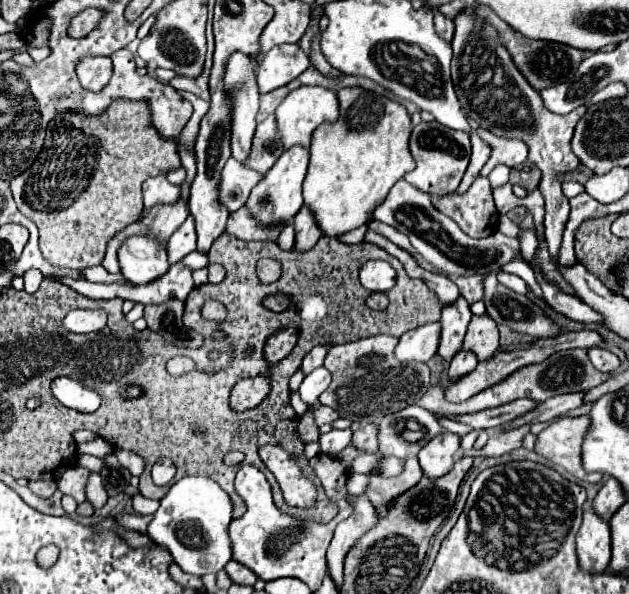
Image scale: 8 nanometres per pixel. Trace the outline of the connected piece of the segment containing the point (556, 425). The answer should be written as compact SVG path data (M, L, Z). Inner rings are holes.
M588 415L584 417L560 417L554 419L536 439L534 451L548 461L562 465L568 473L572 473L580 481L602 481L600 473L586 473L580 461L580 445L586 433Z

